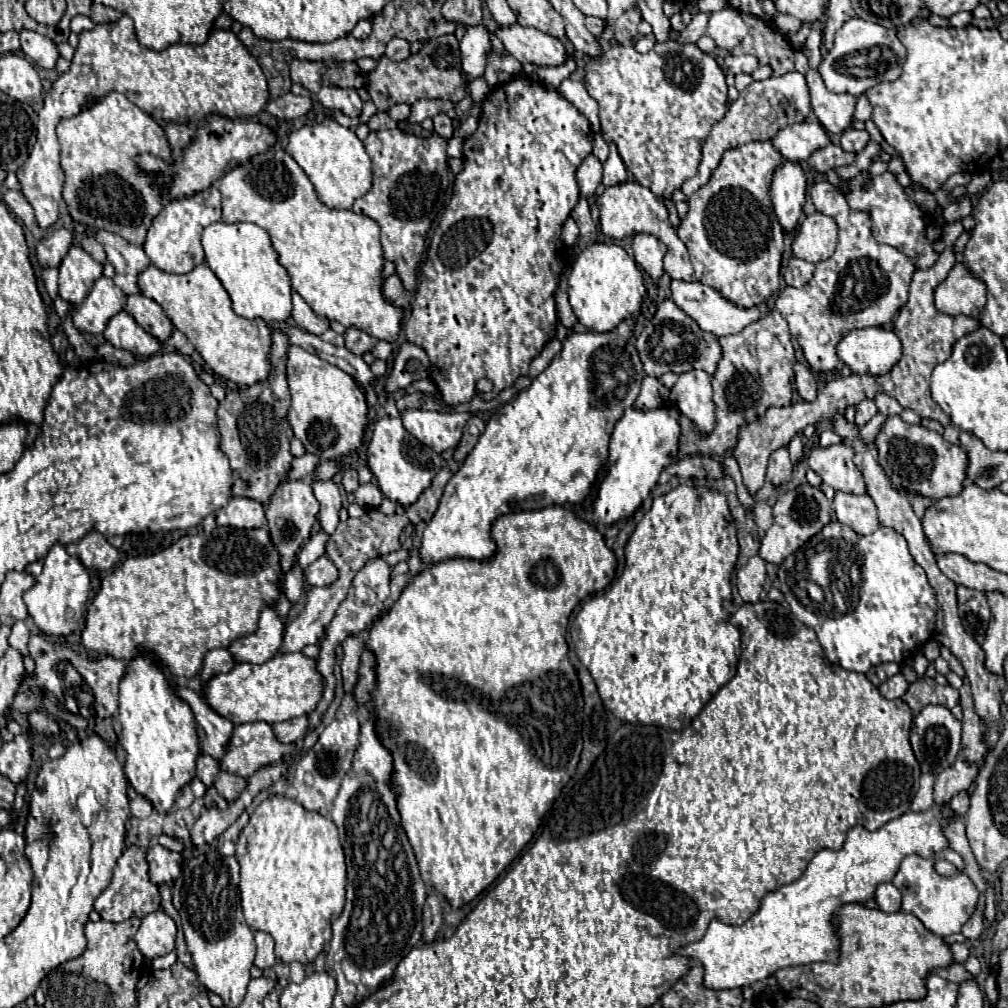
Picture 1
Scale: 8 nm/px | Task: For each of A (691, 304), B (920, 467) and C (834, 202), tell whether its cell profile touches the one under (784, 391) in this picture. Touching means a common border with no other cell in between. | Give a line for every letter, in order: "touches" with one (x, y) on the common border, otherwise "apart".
A: touches (747, 325)
B: apart
C: touches (783, 318)

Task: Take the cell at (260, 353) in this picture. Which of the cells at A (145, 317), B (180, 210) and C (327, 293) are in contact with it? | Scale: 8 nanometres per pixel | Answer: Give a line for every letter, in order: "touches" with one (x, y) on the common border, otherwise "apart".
A: touches (160, 307)
B: touches (172, 272)
C: apart

